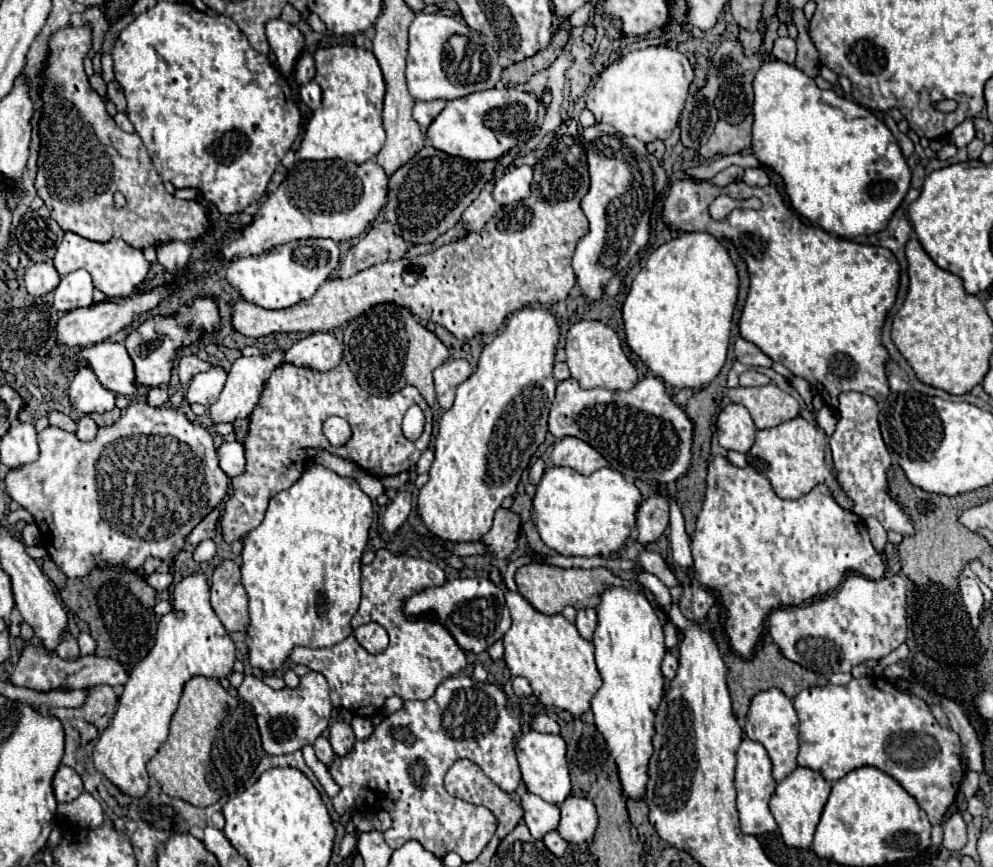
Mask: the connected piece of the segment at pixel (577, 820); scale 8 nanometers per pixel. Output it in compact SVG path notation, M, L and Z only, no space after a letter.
M569 795L561 805L561 821L557 833L569 843L591 841L597 829L597 811L593 801Z

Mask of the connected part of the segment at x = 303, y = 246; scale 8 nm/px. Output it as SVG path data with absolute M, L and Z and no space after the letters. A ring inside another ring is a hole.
M299 239L273 247L267 253L241 257L227 265L227 281L241 291L243 299L265 309L285 309L313 297L339 265L339 247L333 239Z

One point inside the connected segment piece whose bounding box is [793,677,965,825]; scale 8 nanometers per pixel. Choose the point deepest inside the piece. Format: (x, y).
(842, 728)

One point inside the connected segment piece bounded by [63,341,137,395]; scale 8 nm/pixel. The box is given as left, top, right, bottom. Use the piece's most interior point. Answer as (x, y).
(111, 363)

